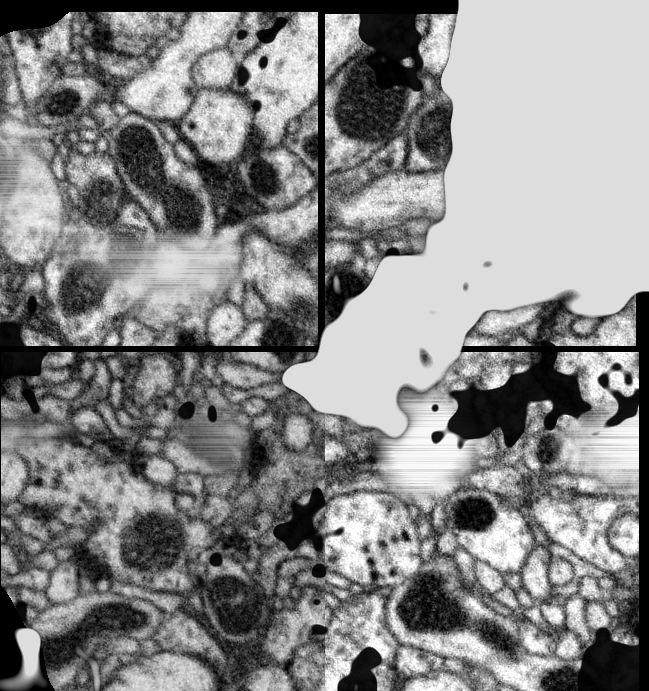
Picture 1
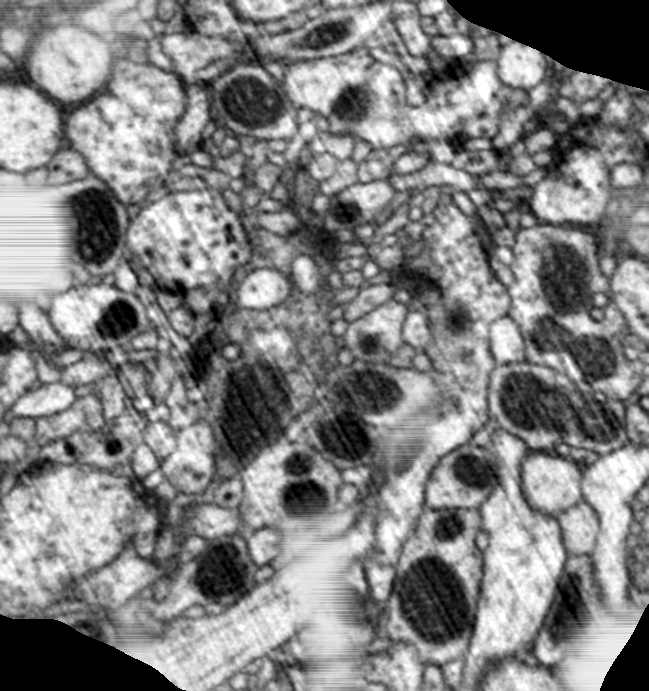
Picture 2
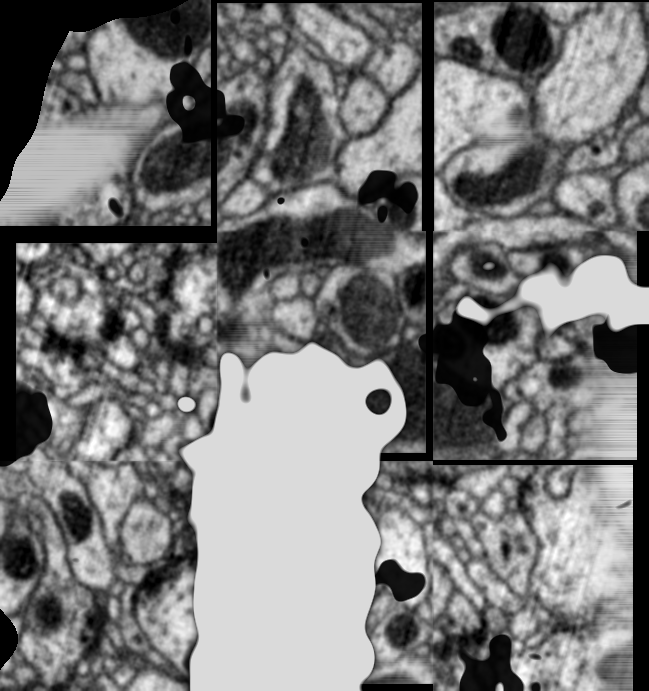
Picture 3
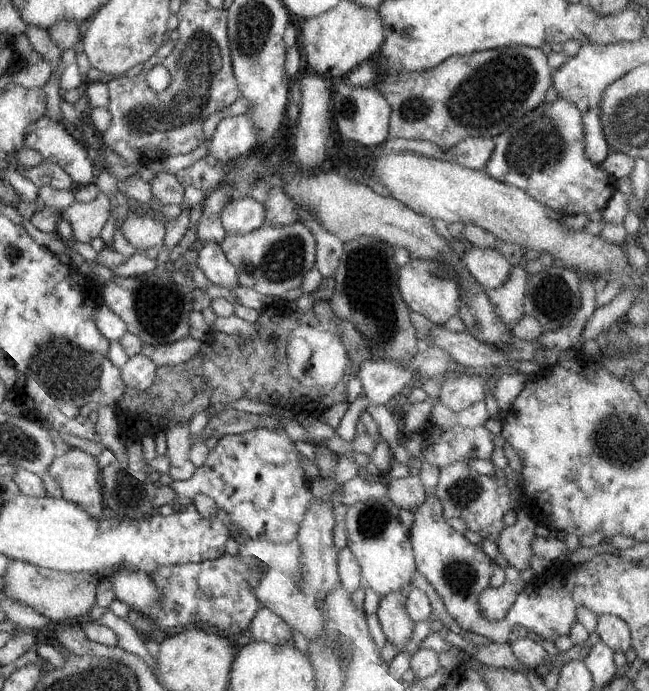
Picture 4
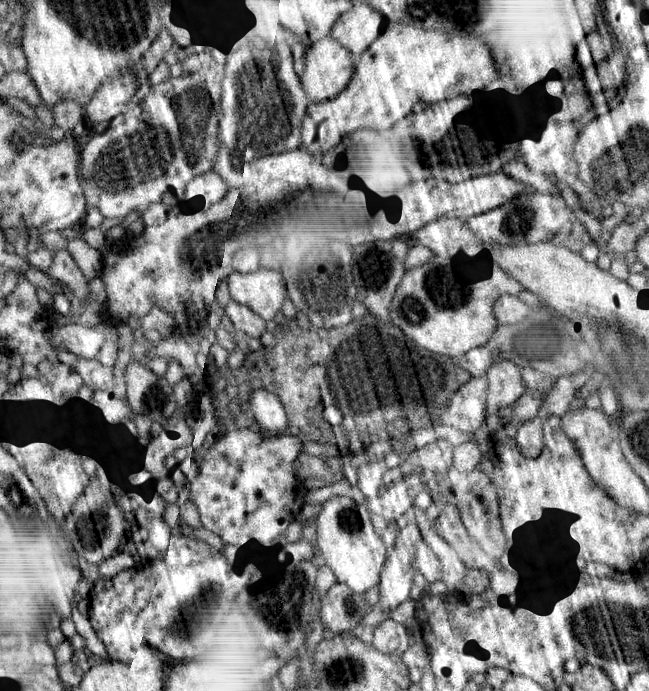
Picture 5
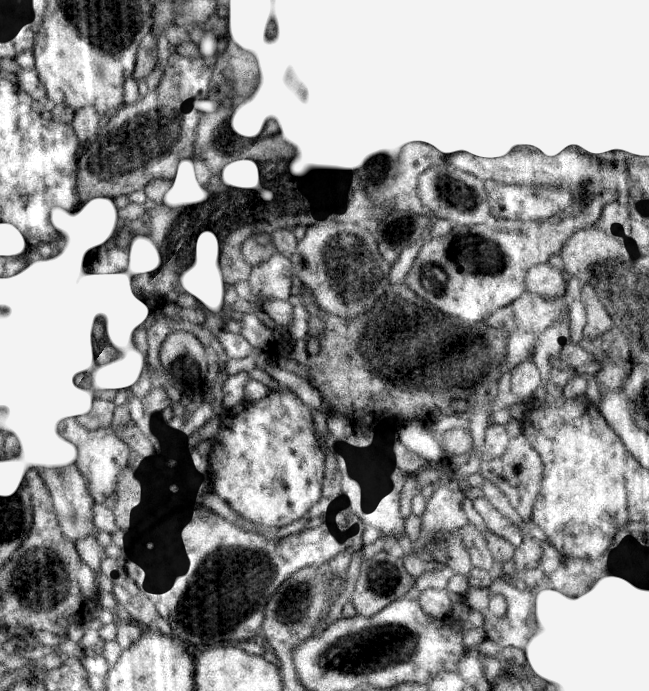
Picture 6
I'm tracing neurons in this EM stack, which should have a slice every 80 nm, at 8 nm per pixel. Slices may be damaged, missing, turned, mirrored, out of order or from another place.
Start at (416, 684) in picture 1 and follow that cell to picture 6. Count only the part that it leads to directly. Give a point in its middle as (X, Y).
(233, 690)

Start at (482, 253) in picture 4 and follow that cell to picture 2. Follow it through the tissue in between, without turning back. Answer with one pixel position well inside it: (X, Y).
(263, 545)

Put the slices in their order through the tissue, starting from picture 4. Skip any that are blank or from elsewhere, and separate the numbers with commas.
4, 1, 2, 5, 3, 6

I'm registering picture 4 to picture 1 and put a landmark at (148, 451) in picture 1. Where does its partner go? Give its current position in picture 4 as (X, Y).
(103, 295)

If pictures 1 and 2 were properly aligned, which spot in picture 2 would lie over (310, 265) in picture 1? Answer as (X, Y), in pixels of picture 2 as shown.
(391, 431)

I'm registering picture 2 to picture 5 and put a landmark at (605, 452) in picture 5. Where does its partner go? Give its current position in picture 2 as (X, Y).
(93, 585)

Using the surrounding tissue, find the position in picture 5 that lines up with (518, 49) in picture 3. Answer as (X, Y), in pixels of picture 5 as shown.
(460, 14)

